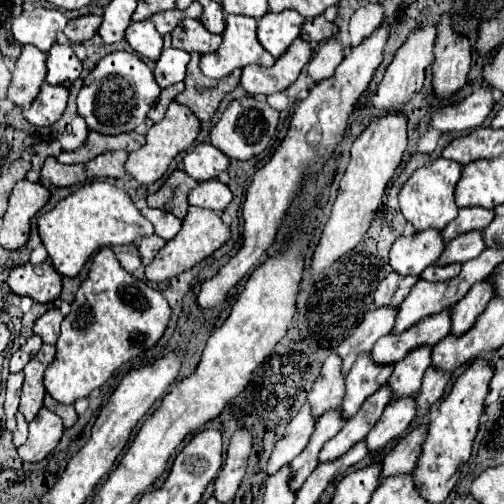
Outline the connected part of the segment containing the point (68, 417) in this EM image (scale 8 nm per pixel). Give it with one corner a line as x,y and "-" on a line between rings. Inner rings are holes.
49,394
45,396
45,408
49,408
51,412
55,412
57,416
61,416
65,428
71,428
71,426
77,422
77,412
75,412
75,408
73,408
73,406
63,406
63,404
55,402

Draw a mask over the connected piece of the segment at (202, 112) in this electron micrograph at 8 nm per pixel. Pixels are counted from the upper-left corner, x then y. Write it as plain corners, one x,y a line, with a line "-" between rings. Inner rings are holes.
191,54
191,62
187,66
185,76
185,90
175,98
175,102
193,110
195,116
201,118
201,122
209,122
215,116
225,94
233,92
239,86
241,70
235,70
227,78
213,80
199,70
199,58
199,54

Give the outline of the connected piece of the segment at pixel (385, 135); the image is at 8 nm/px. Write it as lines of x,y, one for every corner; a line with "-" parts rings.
387,114
379,120
373,120
365,128
365,132
355,140
351,148
351,162
341,178
339,196
333,204
331,218
323,228
321,240
311,260
313,274
321,274
361,242
363,234
371,226
371,220
375,218
377,210
383,204
385,188
391,176
395,174
397,166
401,164
401,156
405,148
407,148
407,118
403,114

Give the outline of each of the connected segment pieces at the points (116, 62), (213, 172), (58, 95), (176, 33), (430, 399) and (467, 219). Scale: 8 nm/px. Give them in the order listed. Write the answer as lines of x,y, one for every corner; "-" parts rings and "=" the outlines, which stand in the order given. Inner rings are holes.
117,50
107,54
83,80
83,88
77,96
77,114
87,122
89,130
105,136
115,136
123,132
133,132
139,124
147,120
147,114
161,88
153,78
153,72
135,54
=
197,144
191,152
185,154
183,164
185,164
185,172
191,178
199,182
207,182
207,180
215,180
221,172
225,172
231,162
213,144
=
41,86
39,96
33,100
33,104
29,106
29,112
25,110
23,116
33,124
33,126
53,126
65,106
67,106
67,88
65,86
=
185,18
183,24
171,32
173,36
173,48
185,50
185,52
199,52
199,54
209,54
215,52
221,46
221,36
211,34
199,20
189,20
=
431,366
427,368
425,376
423,376
423,384
421,390
415,398
417,402
417,418
421,420
423,416
429,414
429,408
443,396
445,384
449,378
443,378
443,374
439,374
439,370
431,370
=
459,210
459,216
455,218
455,222
451,222
443,232
443,242
449,244
453,238
465,234
465,232
471,232
471,230
483,230
491,224
491,218
493,218
493,212
491,210

